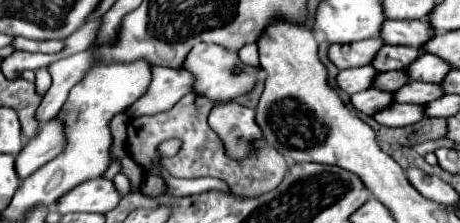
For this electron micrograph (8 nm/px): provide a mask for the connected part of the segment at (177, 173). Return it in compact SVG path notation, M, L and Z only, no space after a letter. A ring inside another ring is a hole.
M189 92L183 96L171 110L159 112L155 116L139 116L133 118L127 124L127 152L135 162L139 162L145 170L145 174L163 178L163 172L167 172L173 178L199 178L199 176L213 176L224 180L233 194L243 194L243 196L259 196L261 192L271 192L277 184L281 184L287 164L285 158L275 152L275 148L269 148L265 142L257 144L257 154L251 160L235 162L225 156L223 142L219 136L209 128L207 116L213 108L213 102ZM177 138L181 140L181 148L175 156L161 156L159 154L159 144L165 140Z

